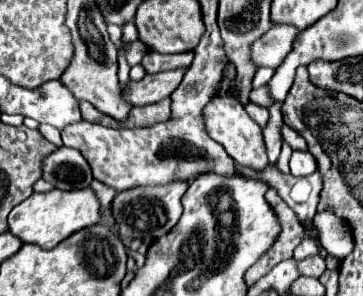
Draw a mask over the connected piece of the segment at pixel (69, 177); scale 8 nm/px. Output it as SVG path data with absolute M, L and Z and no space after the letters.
M59 147L45 159L43 179L53 183L57 189L83 189L93 181L93 173L77 149Z

